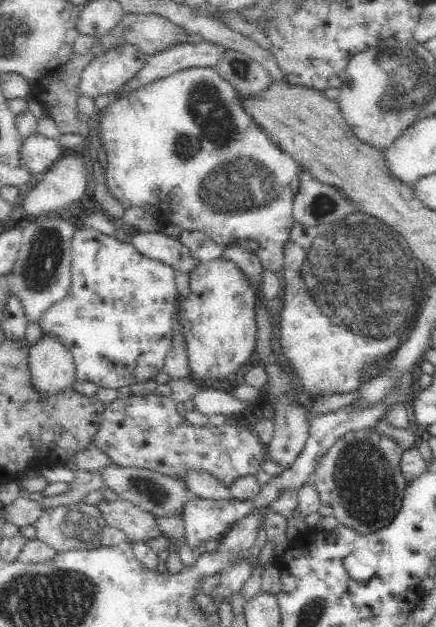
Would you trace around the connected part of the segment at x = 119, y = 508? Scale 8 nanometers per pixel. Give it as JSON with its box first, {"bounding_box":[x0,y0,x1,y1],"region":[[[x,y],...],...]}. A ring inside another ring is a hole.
{"bounding_box":[95,497,162,542],"region":[[[121,497],[115,501],[101,500],[95,504],[95,508],[99,510],[107,526],[120,529],[128,540],[146,542],[162,535],[153,515]]]}

